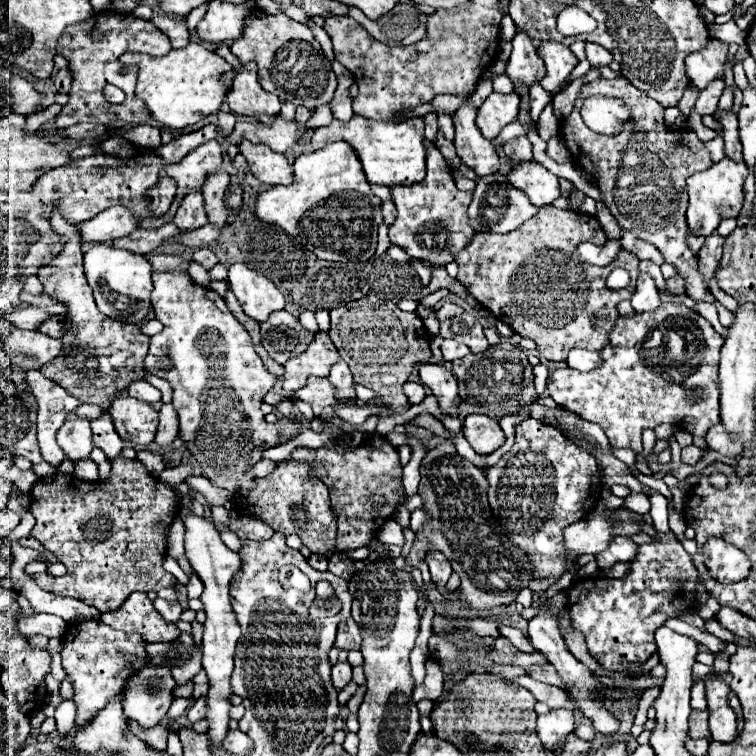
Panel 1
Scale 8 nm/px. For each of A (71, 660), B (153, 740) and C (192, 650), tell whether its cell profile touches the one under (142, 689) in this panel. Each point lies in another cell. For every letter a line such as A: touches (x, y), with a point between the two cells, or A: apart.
A: touches (131, 675)
B: touches (145, 727)
C: touches (165, 665)

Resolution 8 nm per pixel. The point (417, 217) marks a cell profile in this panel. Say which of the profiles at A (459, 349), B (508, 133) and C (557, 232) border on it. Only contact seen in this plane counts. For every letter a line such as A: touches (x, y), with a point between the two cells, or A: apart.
A: apart
B: apart
C: touches (464, 247)

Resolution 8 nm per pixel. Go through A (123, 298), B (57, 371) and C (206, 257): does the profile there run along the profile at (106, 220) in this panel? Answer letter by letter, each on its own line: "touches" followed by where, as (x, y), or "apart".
A: touches (101, 242)
B: touches (80, 233)
C: apart

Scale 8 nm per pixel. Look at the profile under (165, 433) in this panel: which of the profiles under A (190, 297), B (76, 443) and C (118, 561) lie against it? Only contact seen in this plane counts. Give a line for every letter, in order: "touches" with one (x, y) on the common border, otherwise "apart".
A: touches (177, 416)
B: apart
C: apart

